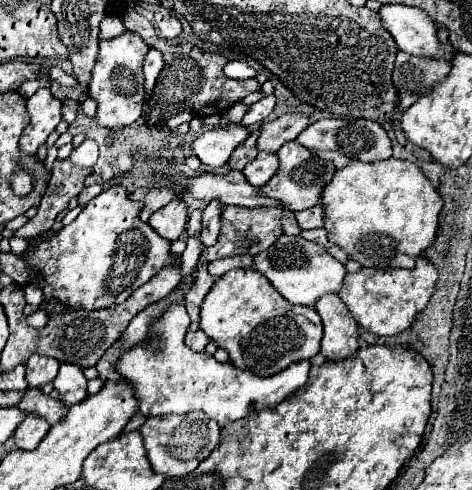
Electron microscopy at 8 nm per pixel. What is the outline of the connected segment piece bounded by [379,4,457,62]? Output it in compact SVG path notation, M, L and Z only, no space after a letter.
M387 4L381 8L383 26L391 32L397 48L423 58L435 58L451 62L455 50L449 42L441 42L437 36L437 26L427 12L403 4Z

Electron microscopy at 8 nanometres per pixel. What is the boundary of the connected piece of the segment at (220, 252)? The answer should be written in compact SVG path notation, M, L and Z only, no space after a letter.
M225 206L223 208L223 224L221 234L217 242L217 253L215 249L206 248L200 256L205 263L214 261L223 256L237 256L237 254L259 254L271 246L271 236L279 238L283 234L281 230L281 208L241 208L241 206Z

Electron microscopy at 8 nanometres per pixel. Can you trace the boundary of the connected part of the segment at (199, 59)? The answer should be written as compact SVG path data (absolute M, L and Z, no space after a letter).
M127 10L123 14L123 24L127 30L137 32L143 42L147 42L151 48L157 48L163 58L165 58L165 68L161 70L161 76L157 78L157 84L153 86L153 92L149 96L149 100L145 102L145 118L149 126L165 126L165 122L173 116L177 116L183 110L191 110L193 114L201 112L201 118L211 116L211 114L219 114L219 110L227 110L231 108L235 102L243 100L247 94L261 90L261 84L255 78L247 78L247 80L233 80L227 78L223 74L223 68L227 64L227 58L221 56L219 52L211 52L211 50L203 50L191 42L181 42L181 44L173 44L165 38L161 38L157 34L157 28L153 26L153 22L149 22L145 16L141 16L135 10Z

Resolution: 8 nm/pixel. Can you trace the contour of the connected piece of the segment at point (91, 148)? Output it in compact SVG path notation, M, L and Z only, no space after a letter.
M83 142L79 148L75 148L69 156L69 162L73 166L81 166L81 168L91 168L97 162L97 144L95 142Z

